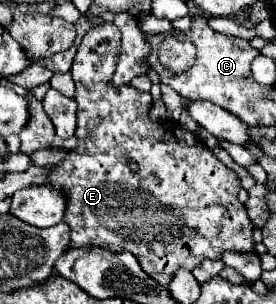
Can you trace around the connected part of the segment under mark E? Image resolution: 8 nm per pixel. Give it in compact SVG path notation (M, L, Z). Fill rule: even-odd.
M102 24L88 30L80 42L72 64L72 78L76 82L74 100L78 104L78 146L56 164L56 174L52 174L46 184L56 190L64 190L64 196L68 196L64 222L70 226L72 248L98 246L112 252L128 250L136 256L146 274L150 274L160 286L168 286L178 268L192 270L202 260L220 260L226 250L254 250L252 222L244 206L238 202L242 186L234 170L224 166L194 134L184 132L174 122L150 120L150 94L132 86L108 86L116 68L120 46L120 30L114 24ZM130 160L138 164L136 172L128 168Z

